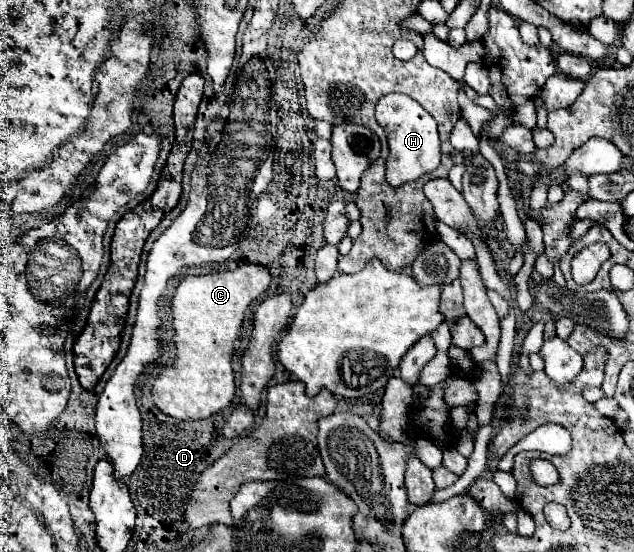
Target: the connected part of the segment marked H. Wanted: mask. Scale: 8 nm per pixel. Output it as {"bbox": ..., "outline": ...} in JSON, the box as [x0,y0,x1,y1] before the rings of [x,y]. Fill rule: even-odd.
{"bbox":[376,93,440,187],"outline":[[[400,93],[384,95],[376,105],[376,121],[384,127],[390,145],[390,155],[386,161],[386,179],[392,187],[416,181],[440,165],[440,139],[436,121],[414,99]]]}

